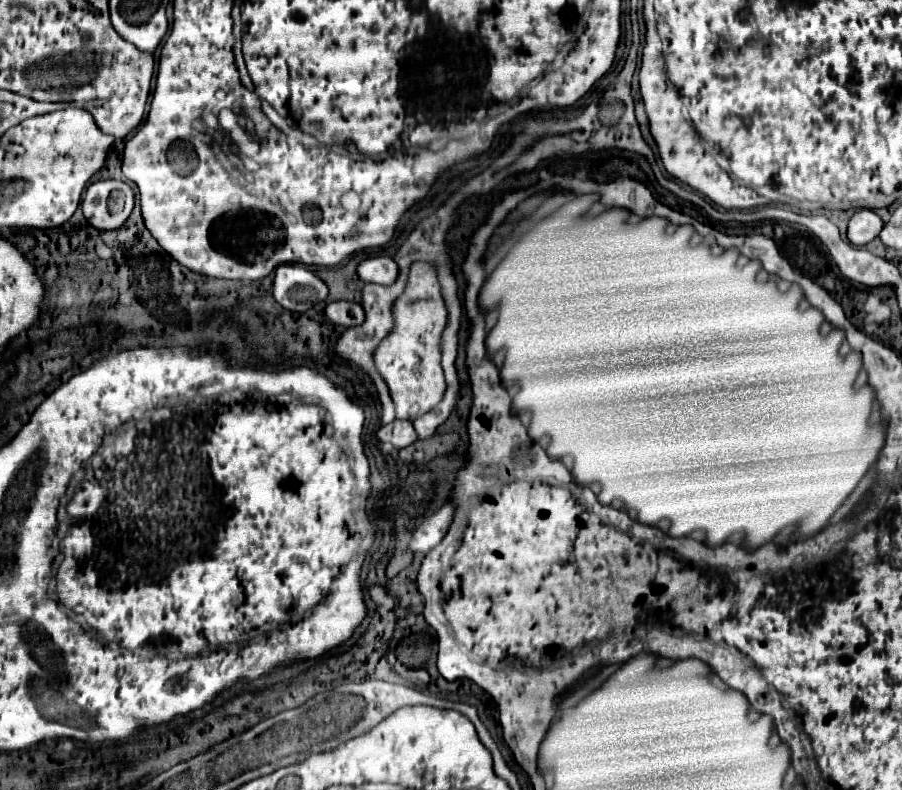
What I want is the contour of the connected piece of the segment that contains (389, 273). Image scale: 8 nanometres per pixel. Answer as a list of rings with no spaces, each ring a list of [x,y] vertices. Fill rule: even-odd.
[[[377,256],[377,258],[369,258],[369,260],[361,262],[357,268],[357,274],[363,282],[391,286],[399,276],[399,268],[393,258]]]

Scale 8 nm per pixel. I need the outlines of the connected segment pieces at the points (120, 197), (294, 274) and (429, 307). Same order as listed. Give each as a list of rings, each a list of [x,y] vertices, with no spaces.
[[[105,180],[87,188],[81,210],[91,226],[99,230],[117,230],[129,218],[133,204],[135,196],[127,184]]]
[[[285,264],[275,270],[273,296],[287,310],[307,312],[311,306],[325,302],[327,294],[327,284],[305,266]]]
[[[413,262],[411,264],[407,288],[399,296],[399,300],[393,304],[393,316],[395,316],[395,330],[391,332],[391,336],[387,340],[383,340],[383,344],[379,344],[379,348],[375,352],[375,364],[377,364],[379,372],[383,374],[383,378],[387,380],[391,398],[395,402],[397,418],[415,420],[415,418],[423,416],[425,412],[429,412],[431,408],[435,408],[441,402],[445,388],[447,388],[443,368],[441,368],[441,336],[447,326],[447,306],[445,306],[441,286],[437,280],[437,270],[431,262]]]

